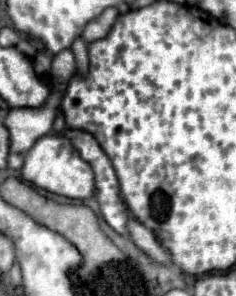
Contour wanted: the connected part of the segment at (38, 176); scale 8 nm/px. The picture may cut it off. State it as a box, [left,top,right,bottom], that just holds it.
[22,134,96,200]

